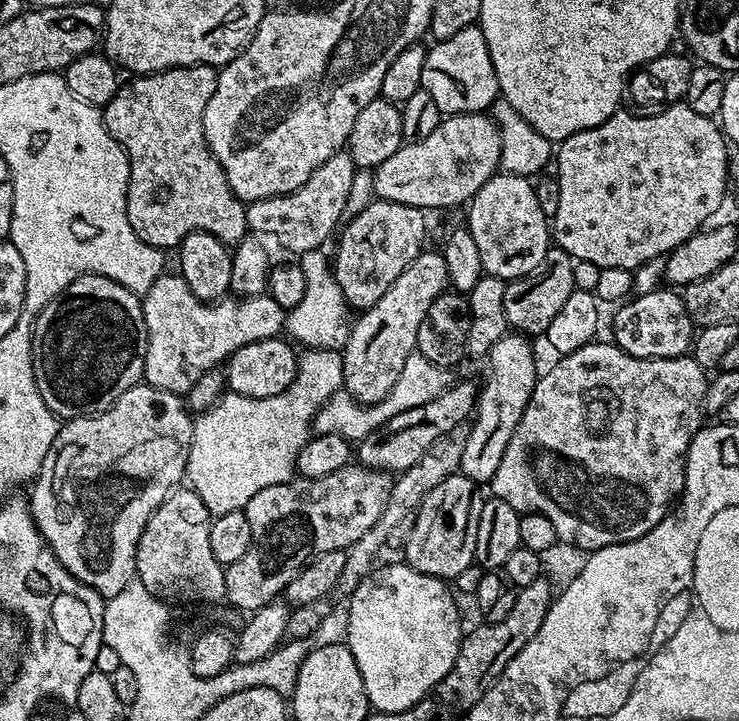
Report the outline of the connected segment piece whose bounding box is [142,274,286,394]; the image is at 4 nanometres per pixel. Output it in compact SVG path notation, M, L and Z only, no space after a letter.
M178 274L159 276L154 286L150 286L150 290L143 293L142 303L148 335L144 380L152 388L177 394L187 394L194 386L194 382L198 382L198 378L223 365L235 348L241 348L255 340L275 340L286 328L286 310L271 294L225 298L215 302L199 300L194 298L194 294Z

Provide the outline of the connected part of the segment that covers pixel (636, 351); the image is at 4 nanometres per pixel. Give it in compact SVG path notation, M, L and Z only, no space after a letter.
M661 286L650 294L635 295L613 312L611 339L626 354L657 360L685 355L692 347L694 325L679 291Z

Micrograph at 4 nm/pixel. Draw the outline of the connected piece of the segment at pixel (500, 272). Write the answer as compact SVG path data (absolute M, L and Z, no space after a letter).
M497 174L476 191L467 205L466 227L474 234L485 273L505 282L530 274L550 247L550 220L538 206L533 181L526 176Z

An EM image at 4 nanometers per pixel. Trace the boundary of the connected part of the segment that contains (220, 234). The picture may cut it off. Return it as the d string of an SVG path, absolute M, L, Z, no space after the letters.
M191 64L185 68L168 68L164 72L140 74L133 79L136 80L133 84L125 83L114 99L109 104L103 105L102 111L106 130L110 130L112 137L124 147L124 152L128 156L128 217L130 218L130 226L134 230L134 234L138 234L138 238L142 238L142 242L146 242L155 248L175 249L184 241L186 234L191 232L209 232L214 234L214 238L223 240L229 246L235 245L241 239L240 228L246 225L245 201L238 199L230 190L230 182L226 182L226 174L222 170L218 158L214 158L214 154L208 149L206 134L204 133L206 102L210 102L210 94L214 94L217 75L217 69L210 64Z

